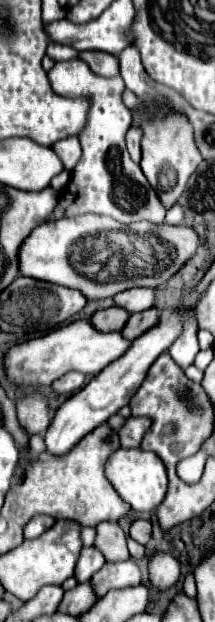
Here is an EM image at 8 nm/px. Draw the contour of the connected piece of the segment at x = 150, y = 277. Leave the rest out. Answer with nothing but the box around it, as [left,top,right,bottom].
[18,214,198,298]

